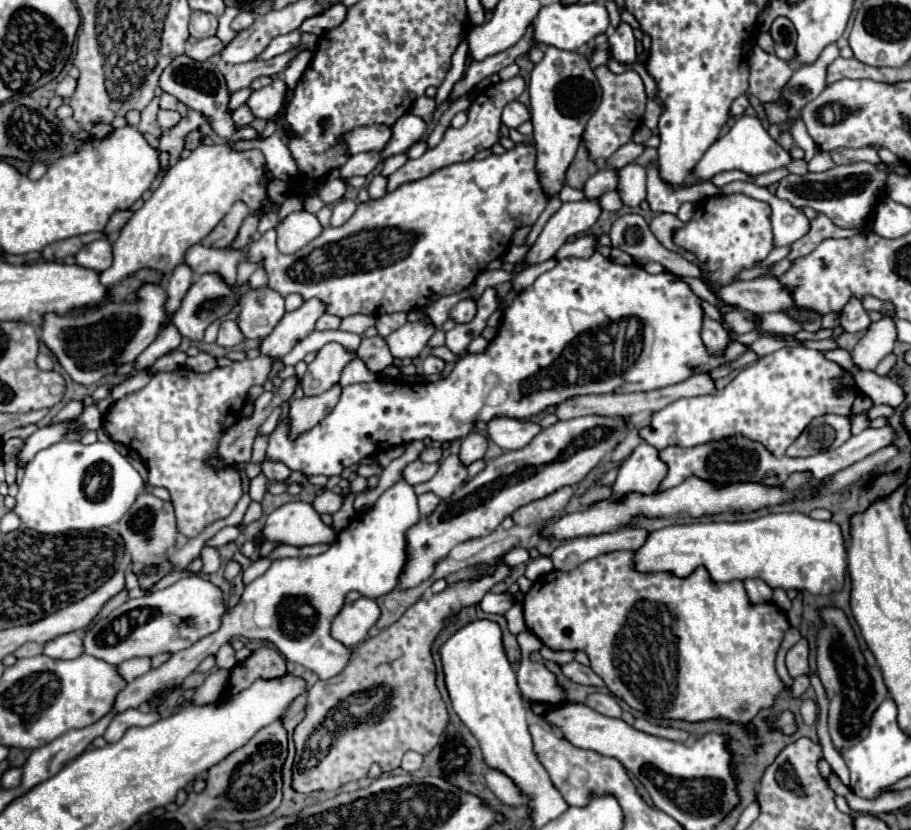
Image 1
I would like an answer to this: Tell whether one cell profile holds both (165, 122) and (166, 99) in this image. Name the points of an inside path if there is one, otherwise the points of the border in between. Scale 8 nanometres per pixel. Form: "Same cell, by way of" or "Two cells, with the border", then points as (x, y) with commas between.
Two cells, with the border (160, 108), (179, 112), (182, 116)

